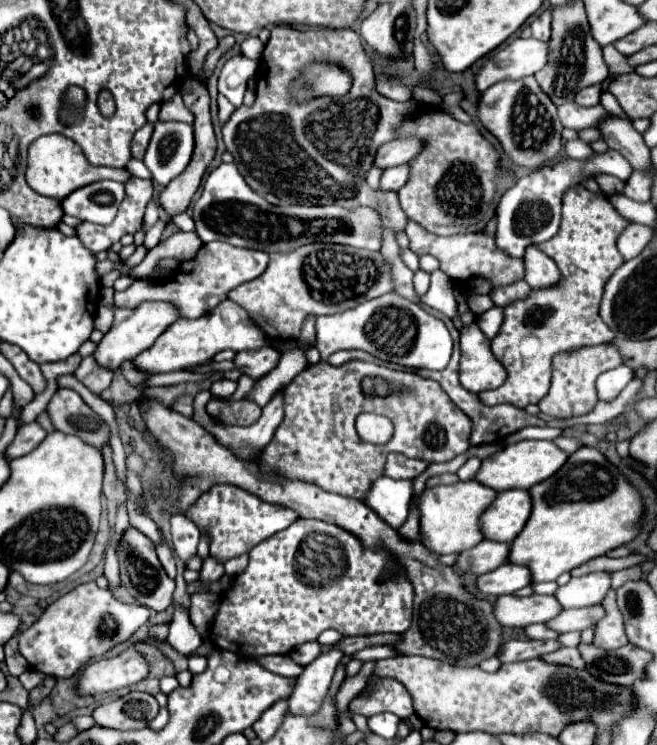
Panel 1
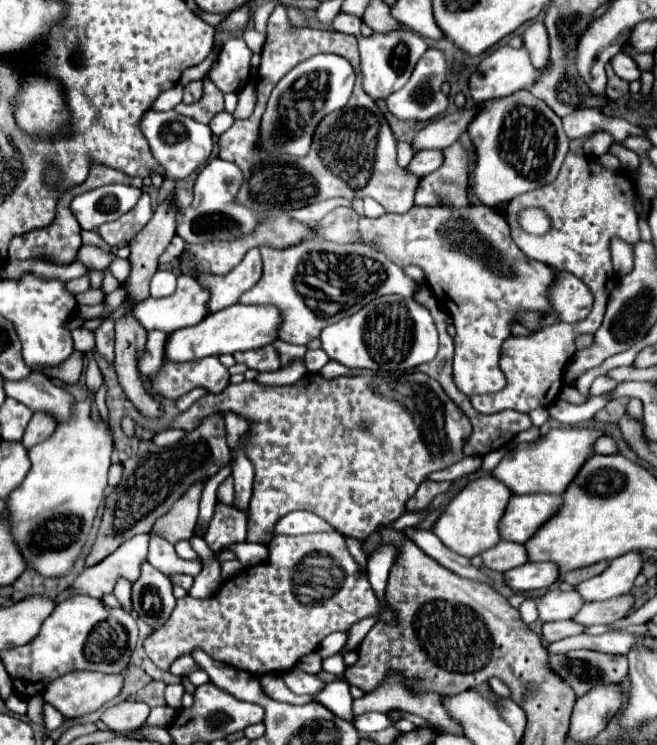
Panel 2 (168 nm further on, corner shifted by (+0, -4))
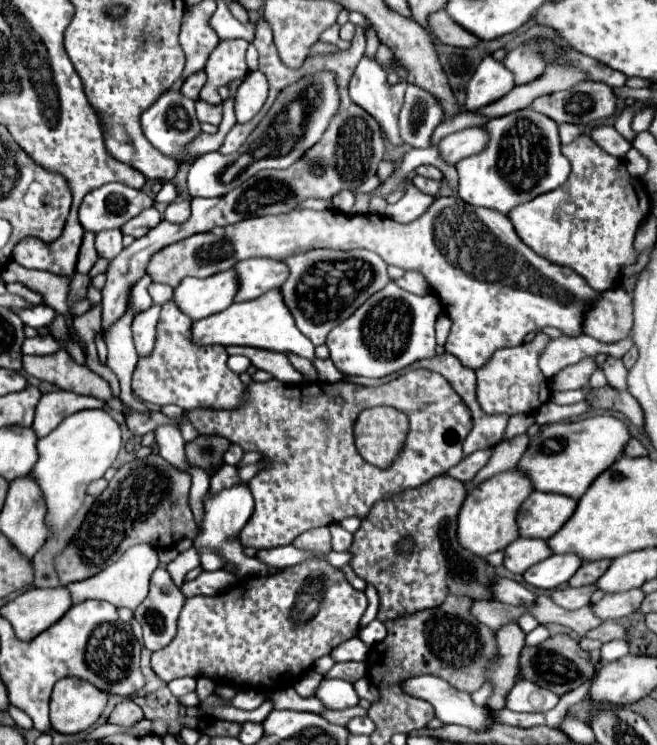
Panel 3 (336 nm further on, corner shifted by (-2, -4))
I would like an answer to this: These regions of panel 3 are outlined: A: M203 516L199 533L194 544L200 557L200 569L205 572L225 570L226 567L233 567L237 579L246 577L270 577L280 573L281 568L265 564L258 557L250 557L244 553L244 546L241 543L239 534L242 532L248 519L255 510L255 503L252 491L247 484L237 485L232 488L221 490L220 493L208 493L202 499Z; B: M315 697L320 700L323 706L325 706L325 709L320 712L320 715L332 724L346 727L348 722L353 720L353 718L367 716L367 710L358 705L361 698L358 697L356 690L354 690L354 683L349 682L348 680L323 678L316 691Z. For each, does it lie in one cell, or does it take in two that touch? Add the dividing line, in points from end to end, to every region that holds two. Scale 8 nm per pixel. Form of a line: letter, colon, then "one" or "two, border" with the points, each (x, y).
A: one
B: two, border (357, 705), (341, 709), (325, 709)

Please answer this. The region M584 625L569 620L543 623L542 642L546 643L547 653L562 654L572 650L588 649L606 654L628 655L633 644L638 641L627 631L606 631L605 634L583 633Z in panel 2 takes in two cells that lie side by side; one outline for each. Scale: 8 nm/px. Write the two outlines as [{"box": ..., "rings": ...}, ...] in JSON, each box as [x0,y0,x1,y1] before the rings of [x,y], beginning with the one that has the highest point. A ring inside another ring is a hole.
[{"box":[542,620,584,644],"rings":[[[569,620],[543,623],[542,642],[549,644],[583,633],[584,625]]]},{"box":[546,631,637,655],"rings":[[[606,631],[605,634],[601,635],[580,633],[569,638],[563,638],[563,640],[546,644],[546,649],[549,655],[568,653],[580,649],[605,652],[606,654],[628,655],[633,644],[637,642],[633,633]]]}]

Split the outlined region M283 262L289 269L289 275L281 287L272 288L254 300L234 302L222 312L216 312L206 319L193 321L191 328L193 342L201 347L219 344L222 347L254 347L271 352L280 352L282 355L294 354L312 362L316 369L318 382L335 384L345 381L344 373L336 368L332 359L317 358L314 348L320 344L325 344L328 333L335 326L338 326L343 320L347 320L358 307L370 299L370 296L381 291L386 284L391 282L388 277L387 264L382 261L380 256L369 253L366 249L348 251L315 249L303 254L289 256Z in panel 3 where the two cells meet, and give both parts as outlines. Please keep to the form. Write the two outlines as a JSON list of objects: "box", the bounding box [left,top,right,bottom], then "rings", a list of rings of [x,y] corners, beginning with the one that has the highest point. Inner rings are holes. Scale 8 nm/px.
[{"box":[280,249,391,347],"rings":[[[315,249],[285,258],[289,269],[286,282],[280,287],[284,303],[294,317],[296,326],[314,347],[325,344],[328,333],[338,326],[375,292],[391,282],[387,264],[380,256],[366,249],[339,251]]]},{"box":[191,287,345,384],"rings":[[[280,287],[272,288],[254,300],[234,302],[222,312],[216,312],[206,319],[193,321],[191,331],[193,342],[201,347],[219,344],[222,347],[254,347],[280,352],[282,355],[294,354],[312,362],[316,369],[318,382],[335,384],[345,381],[344,373],[336,368],[332,359],[322,360],[316,357],[314,344],[298,330],[294,317],[284,303]]]}]

